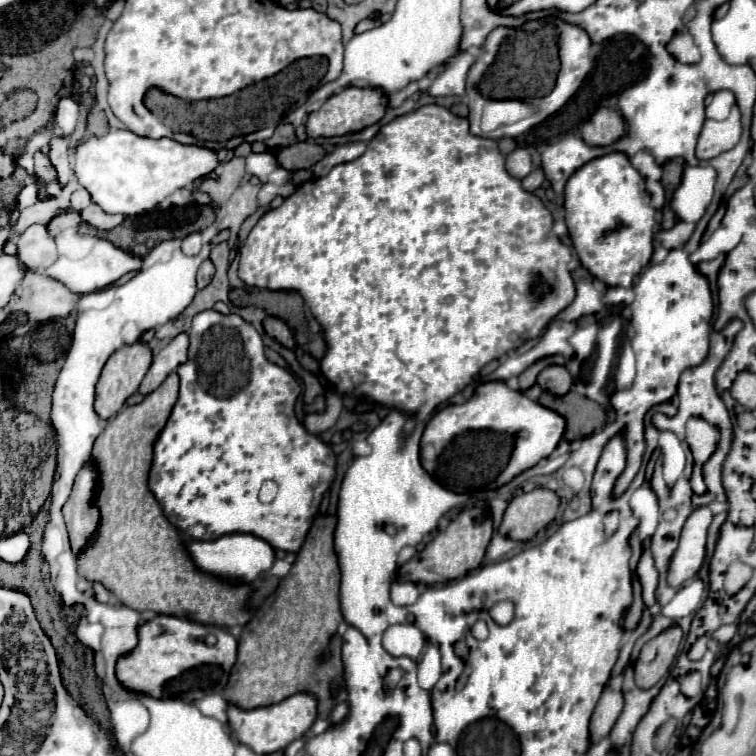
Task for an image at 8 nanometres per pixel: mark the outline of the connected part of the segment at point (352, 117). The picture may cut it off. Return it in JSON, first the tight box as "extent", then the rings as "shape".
{"extent":[307,87,389,137],"shape":[[[347,87],[341,93],[329,97],[319,111],[313,111],[307,119],[307,135],[309,137],[335,137],[335,135],[349,135],[349,133],[357,133],[369,125],[375,125],[377,121],[383,119],[383,115],[387,113],[387,105],[389,99],[387,95],[367,87],[367,89],[359,89],[359,87]]]}

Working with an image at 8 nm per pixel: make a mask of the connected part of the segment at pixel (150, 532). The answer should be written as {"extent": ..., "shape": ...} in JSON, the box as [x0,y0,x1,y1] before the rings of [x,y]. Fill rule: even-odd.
{"extent":[75,373,251,627],"shape":[[[171,373],[151,395],[147,395],[139,405],[125,407],[107,423],[105,431],[97,437],[95,447],[91,451],[91,463],[97,471],[97,485],[93,493],[93,503],[97,505],[101,513],[99,529],[95,537],[87,541],[87,547],[75,555],[79,573],[89,581],[103,583],[123,605],[135,609],[135,611],[155,611],[159,615],[175,615],[183,619],[191,619],[205,625],[221,625],[227,627],[227,623],[245,623],[251,617],[251,611],[247,607],[251,587],[247,583],[233,585],[223,581],[221,577],[209,575],[195,567],[191,561],[191,555],[187,547],[181,541],[181,531],[173,527],[167,517],[161,511],[161,505],[155,501],[151,491],[147,489],[147,473],[151,467],[153,457],[153,443],[159,435],[159,431],[165,427],[165,421],[177,401],[175,387],[179,393],[179,377],[177,373]]]}

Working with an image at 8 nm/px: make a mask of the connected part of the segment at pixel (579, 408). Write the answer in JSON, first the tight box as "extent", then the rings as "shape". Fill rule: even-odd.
{"extent":[539,391,607,441],"shape":[[[543,391],[539,397],[539,403],[557,411],[567,419],[567,431],[565,431],[567,441],[575,441],[591,435],[595,429],[603,427],[607,419],[605,409],[597,401],[577,395],[575,391],[569,391],[567,395],[561,395],[561,397],[551,395],[549,391]]]}

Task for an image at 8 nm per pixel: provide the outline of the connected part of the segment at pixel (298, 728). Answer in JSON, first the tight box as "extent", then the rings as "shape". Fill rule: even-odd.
{"extent":[227,693,317,755],"shape":[[[297,693],[297,695],[287,697],[281,703],[259,707],[253,711],[241,711],[231,705],[227,711],[227,717],[229,717],[229,727],[237,743],[251,747],[257,755],[271,755],[277,751],[285,751],[289,743],[293,743],[295,739],[301,739],[305,731],[309,731],[315,725],[317,701],[307,693]]]}

